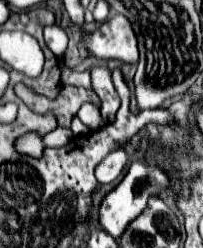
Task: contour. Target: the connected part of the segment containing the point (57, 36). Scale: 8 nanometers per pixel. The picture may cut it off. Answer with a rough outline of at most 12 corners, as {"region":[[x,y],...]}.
{"region":[[45,28],[45,44],[57,58],[67,50],[65,30]]}

